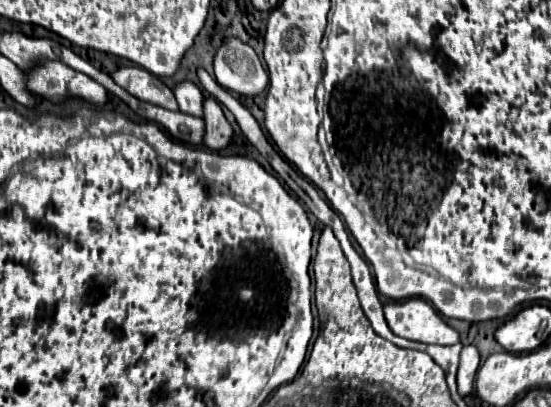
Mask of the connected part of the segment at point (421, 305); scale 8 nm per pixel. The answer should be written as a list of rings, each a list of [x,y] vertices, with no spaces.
[[[403,300],[385,306],[389,328],[407,340],[453,346],[459,342],[459,332],[447,326],[437,310],[425,300]]]

